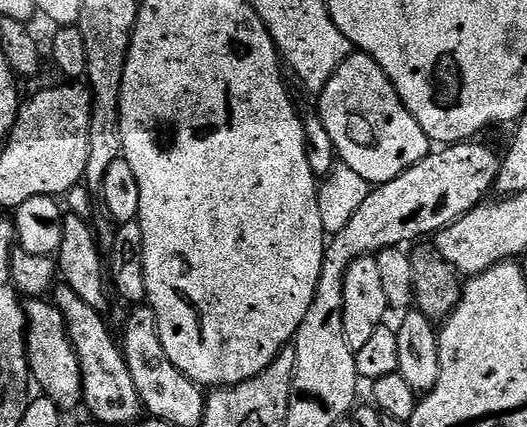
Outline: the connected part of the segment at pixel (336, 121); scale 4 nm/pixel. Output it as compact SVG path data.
M354 51L341 63L331 82L327 82L327 86L319 94L319 100L319 115L323 126L327 126L327 134L331 134L331 142L338 159L350 166L355 174L359 174L371 186L393 181L432 151L432 141L427 138L427 134L423 134L423 126L415 122L411 110L407 110L407 106L399 98L391 78L387 78L384 70L363 52Z

